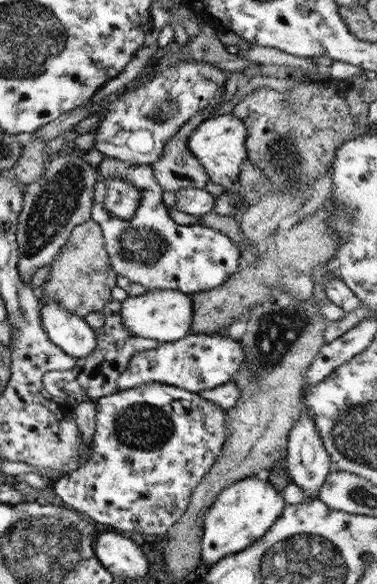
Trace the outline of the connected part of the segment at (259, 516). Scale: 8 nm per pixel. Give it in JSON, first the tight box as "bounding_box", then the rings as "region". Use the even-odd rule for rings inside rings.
{"bounding_box":[198,476,285,566],"region":[[[254,476],[230,483],[218,493],[216,500],[203,515],[202,538],[198,544],[200,561],[210,566],[226,555],[249,547],[254,541],[262,538],[280,516],[285,505],[280,493],[270,483],[260,481]]]}

